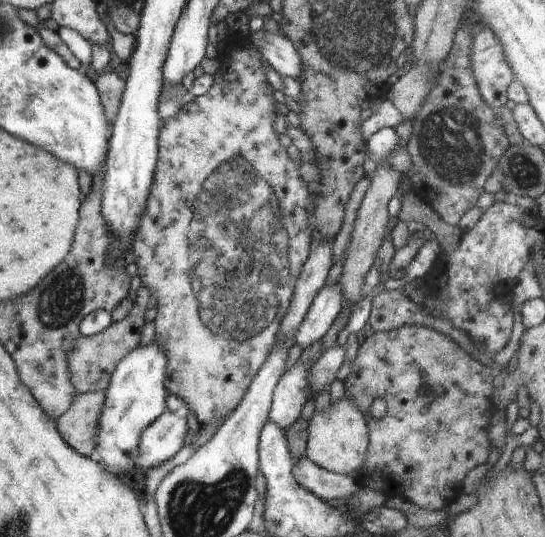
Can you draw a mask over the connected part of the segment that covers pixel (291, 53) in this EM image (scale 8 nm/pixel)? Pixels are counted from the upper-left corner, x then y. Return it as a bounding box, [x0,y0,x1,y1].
[249,30,302,81]

